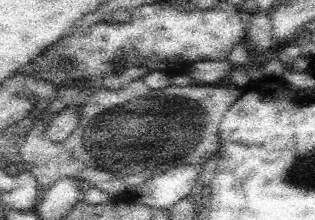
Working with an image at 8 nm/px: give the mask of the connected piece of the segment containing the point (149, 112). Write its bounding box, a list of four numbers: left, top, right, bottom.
[18,78,243,201]

